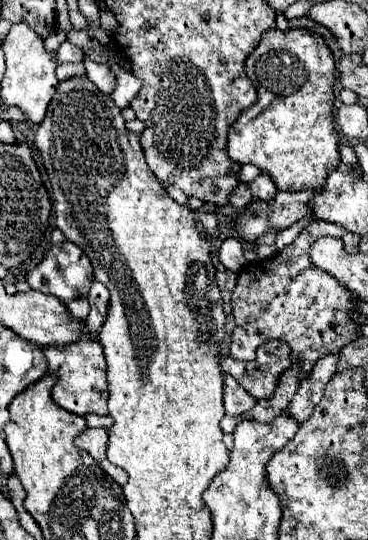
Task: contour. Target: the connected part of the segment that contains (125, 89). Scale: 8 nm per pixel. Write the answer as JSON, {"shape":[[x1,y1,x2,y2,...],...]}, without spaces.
{"shape":[[112,63,109,67,116,76,115,91,111,93,111,97,119,109,125,109,125,107,129,107,133,95,137,95,137,91,141,88,141,81,137,77,133,77,131,71,117,63]]}

